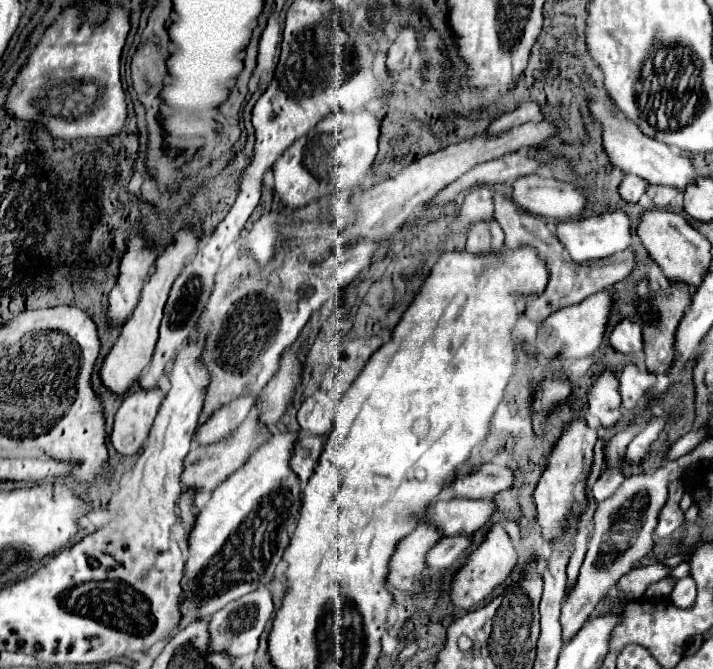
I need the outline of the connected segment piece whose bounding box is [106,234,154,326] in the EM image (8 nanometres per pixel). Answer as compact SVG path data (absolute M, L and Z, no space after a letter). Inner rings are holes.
M130 236L128 250L124 254L126 258L120 264L120 276L110 292L110 306L106 316L112 320L114 326L122 324L136 308L140 290L144 286L144 280L148 278L150 266L154 262L154 254L146 252L144 240L140 236Z

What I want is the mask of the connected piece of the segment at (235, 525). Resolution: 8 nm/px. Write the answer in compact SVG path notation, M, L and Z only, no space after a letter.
M300 430L276 432L264 446L260 446L246 460L242 468L238 468L212 492L212 498L200 510L194 530L188 536L182 626L196 618L210 618L216 610L220 610L228 602L238 600L260 586L266 586L274 578L274 572L290 544L290 532L294 530L302 508L302 488L298 476L290 468L292 450L300 436L302 436Z

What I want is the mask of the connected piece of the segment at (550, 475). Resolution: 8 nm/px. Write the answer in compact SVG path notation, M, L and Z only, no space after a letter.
M574 418L564 426L562 436L550 450L546 458L546 468L538 480L538 486L534 490L534 500L538 506L538 524L542 526L544 540L558 538L562 534L562 528L568 520L568 516L578 516L586 506L586 492L584 482L588 478L590 466L592 466L592 450L598 440L598 432L588 426L584 418Z

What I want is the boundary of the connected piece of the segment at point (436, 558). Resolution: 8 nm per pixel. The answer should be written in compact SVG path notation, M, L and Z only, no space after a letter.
M450 536L438 540L426 554L426 570L444 570L450 568L454 562L458 562L470 546L470 540L466 536Z

